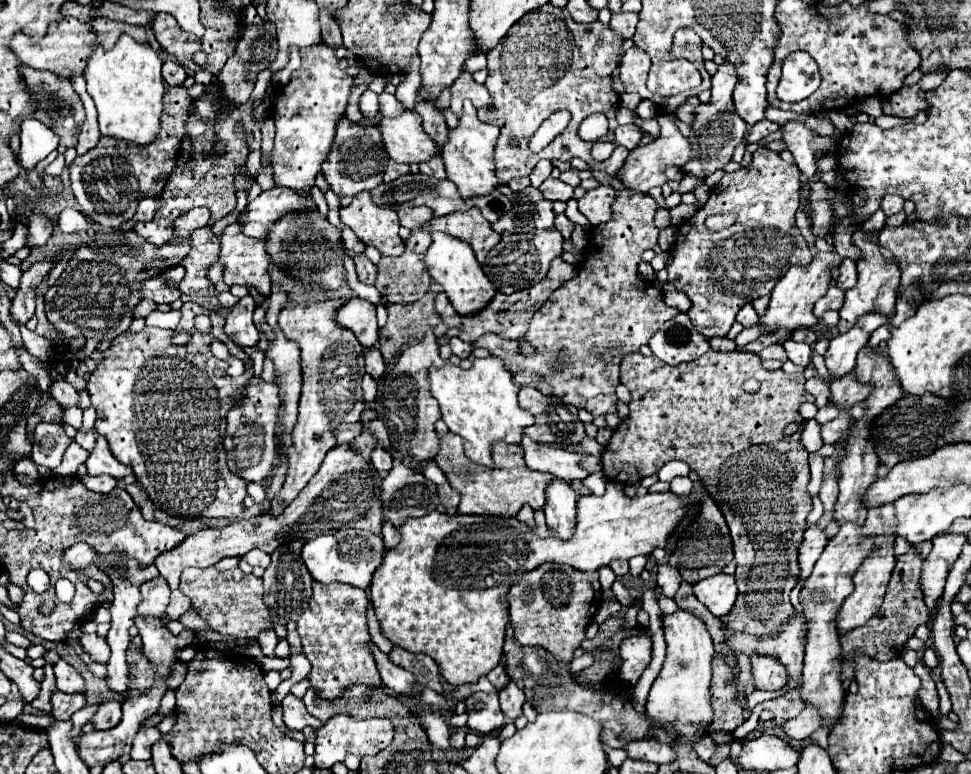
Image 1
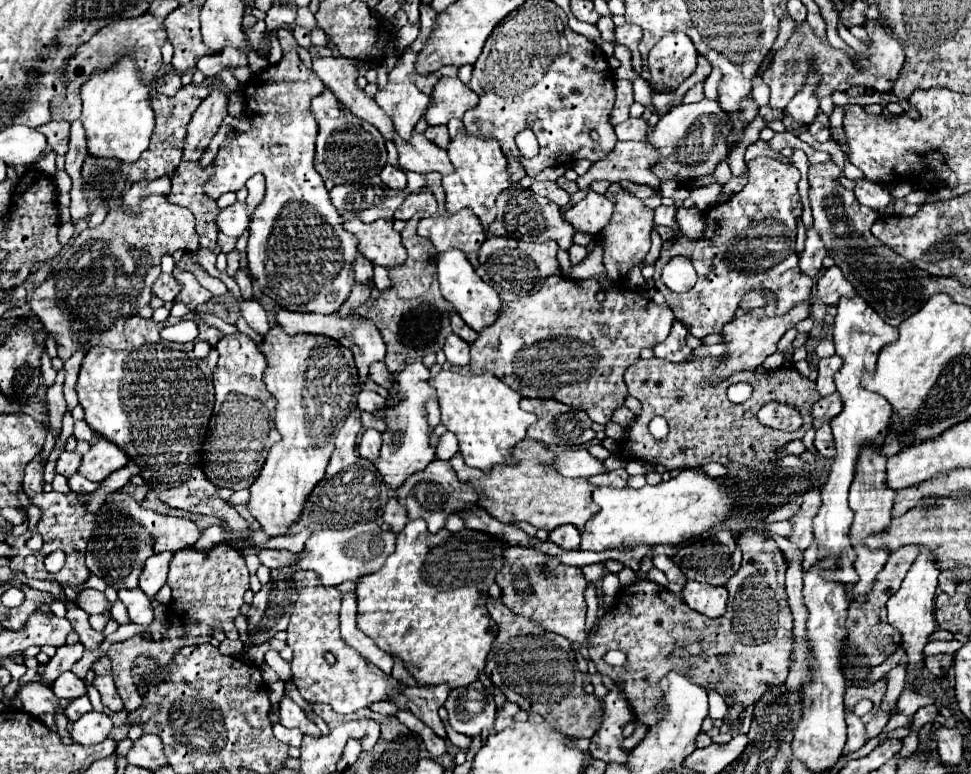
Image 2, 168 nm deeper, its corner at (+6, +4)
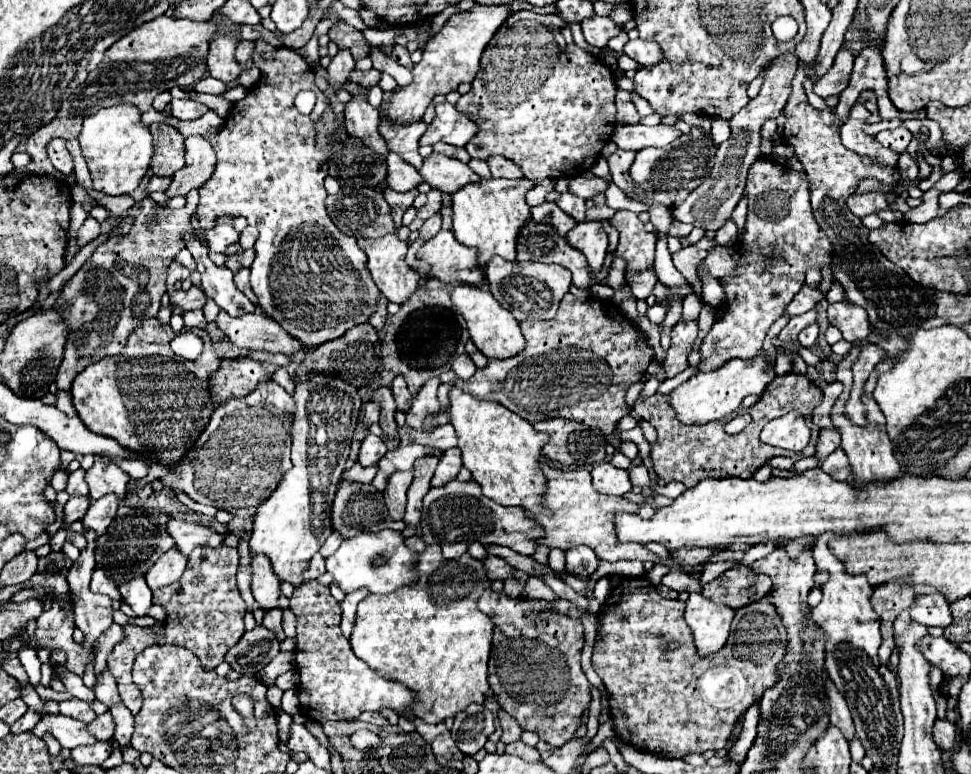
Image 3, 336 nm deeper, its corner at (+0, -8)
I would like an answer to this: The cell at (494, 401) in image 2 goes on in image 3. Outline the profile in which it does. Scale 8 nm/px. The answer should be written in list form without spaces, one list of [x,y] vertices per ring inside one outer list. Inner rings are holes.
[[[456,386],[450,388],[448,398],[450,424],[458,436],[464,468],[472,472],[482,492],[502,506],[524,506],[530,512],[544,512],[540,500],[546,490],[546,478],[538,468],[538,460],[542,446],[548,442],[548,434],[536,432],[528,420],[510,412],[506,406],[460,392]]]

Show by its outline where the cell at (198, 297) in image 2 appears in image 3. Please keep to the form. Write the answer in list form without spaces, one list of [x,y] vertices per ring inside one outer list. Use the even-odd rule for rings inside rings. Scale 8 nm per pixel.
[[[190,310],[190,312],[184,312],[182,318],[184,318],[186,328],[194,328],[194,326],[206,328],[206,318],[204,318],[204,312],[202,312],[202,310]]]

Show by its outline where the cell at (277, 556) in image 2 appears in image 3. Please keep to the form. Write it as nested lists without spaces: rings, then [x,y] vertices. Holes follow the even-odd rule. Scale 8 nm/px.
[[[316,554],[312,560],[310,560],[310,566],[302,572],[302,576],[304,576],[304,580],[314,580],[314,578],[318,578],[320,574],[324,574],[326,572],[326,568],[324,568],[324,558],[320,556],[320,554]]]

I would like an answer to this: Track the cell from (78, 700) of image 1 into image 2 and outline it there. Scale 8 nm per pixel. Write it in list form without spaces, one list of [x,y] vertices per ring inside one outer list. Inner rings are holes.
[[[82,696],[82,698],[72,700],[72,702],[70,702],[70,706],[68,706],[64,712],[66,712],[68,720],[76,722],[80,716],[84,716],[84,714],[86,714],[86,712],[90,712],[90,710],[92,710],[92,704],[90,704],[88,696]]]

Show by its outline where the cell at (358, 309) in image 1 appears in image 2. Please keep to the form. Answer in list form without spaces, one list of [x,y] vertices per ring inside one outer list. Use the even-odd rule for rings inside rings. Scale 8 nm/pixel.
[[[278,308],[276,310],[276,322],[280,324],[282,330],[286,330],[286,334],[316,334],[316,336],[328,336],[328,338],[334,338],[336,342],[340,342],[342,346],[350,348],[352,354],[354,354],[354,360],[356,360],[356,368],[358,368],[358,374],[360,378],[368,378],[368,370],[372,366],[372,362],[380,362],[384,360],[386,356],[386,346],[382,342],[382,336],[380,332],[376,332],[376,326],[362,318],[362,316],[348,316],[348,318],[336,318],[338,314],[328,314],[328,316],[322,316],[322,314],[296,314],[296,312],[288,312],[284,308]]]

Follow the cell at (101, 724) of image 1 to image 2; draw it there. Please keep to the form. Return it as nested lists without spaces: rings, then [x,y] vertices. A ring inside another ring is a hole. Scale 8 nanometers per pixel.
[[[88,712],[74,722],[70,736],[72,736],[72,742],[80,742],[82,746],[94,746],[96,742],[102,742],[104,738],[108,738],[110,730],[112,730],[110,716],[100,712]]]

